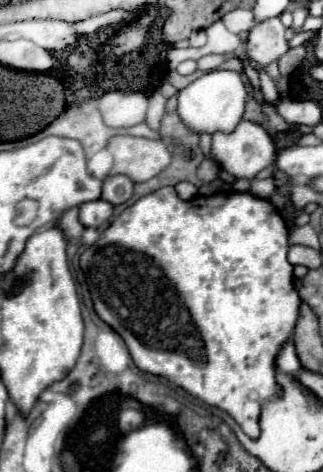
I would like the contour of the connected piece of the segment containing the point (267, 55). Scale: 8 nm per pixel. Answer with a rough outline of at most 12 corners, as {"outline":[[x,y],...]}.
{"outline":[[279,17],[249,31],[245,51],[265,69],[289,51]]}

